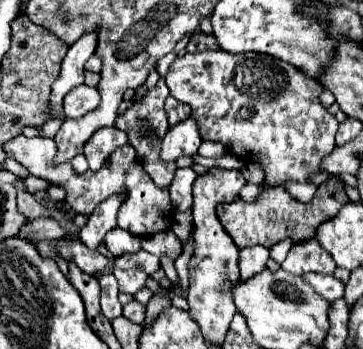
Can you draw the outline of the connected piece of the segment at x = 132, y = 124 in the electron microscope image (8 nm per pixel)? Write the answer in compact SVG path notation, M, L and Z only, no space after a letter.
M159 78L157 86L155 86L153 90L149 90L149 94L145 96L145 100L139 102L139 104L135 104L135 106L131 106L131 108L129 108L123 116L119 116L117 122L115 122L117 128L121 128L123 132L127 132L129 144L135 148L135 152L137 152L139 156L143 156L143 168L145 168L145 172L151 176L151 180L153 180L157 186L163 186L163 188L169 188L169 186L171 186L171 182L173 182L173 178L175 178L175 170L177 170L175 164L165 164L165 162L159 160L159 146L161 146L163 136L165 136L167 130L169 130L167 114L165 114L165 110L163 110L163 102L165 102L167 96L169 96L169 90L167 90L167 86L165 86L165 80Z

